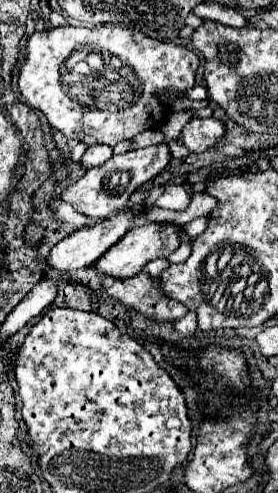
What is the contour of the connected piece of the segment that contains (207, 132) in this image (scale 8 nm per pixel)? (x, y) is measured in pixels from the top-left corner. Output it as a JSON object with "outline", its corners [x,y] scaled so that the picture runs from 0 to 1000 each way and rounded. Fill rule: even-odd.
{"outline":[[[694,239],[658,260],[658,288],[694,312],[745,308],[809,280],[809,252],[781,239]]]}

